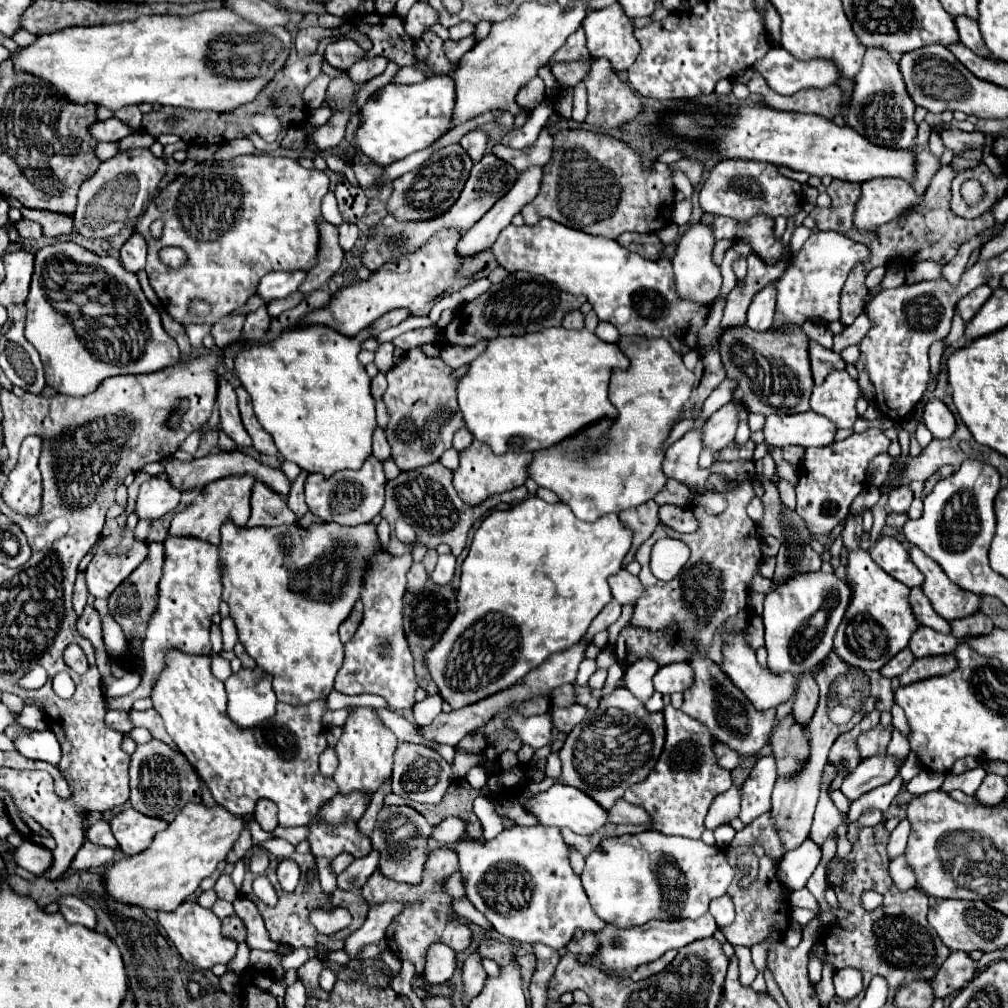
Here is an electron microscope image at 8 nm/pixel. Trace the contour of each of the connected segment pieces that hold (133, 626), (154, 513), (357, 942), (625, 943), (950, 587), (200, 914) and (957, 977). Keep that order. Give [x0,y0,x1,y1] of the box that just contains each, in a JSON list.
[[108,543,164,641],[136,477,180,519],[346,903,404,955],[596,913,718,971],[910,547,980,621],[158,901,238,971],[930,951,974,999]]

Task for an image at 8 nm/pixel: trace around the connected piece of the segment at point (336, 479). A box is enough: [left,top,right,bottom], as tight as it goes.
[304,457,386,527]

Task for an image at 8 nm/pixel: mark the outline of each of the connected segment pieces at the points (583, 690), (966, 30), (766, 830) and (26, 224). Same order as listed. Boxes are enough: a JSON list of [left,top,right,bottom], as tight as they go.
[[574,683,598,709],[954,17,994,59],[730,813,782,859],[16,219,42,241]]

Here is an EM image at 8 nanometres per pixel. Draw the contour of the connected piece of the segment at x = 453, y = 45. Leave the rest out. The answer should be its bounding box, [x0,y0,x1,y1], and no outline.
[444,37,476,63]

